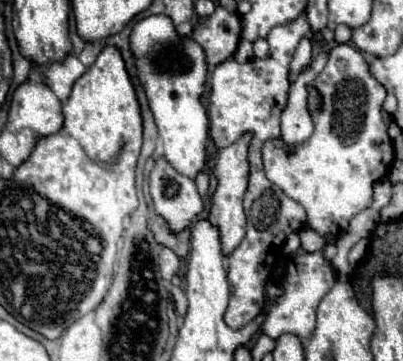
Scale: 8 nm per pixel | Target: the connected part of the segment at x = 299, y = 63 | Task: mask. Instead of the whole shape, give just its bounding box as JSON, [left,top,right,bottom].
[289,37,313,83]

